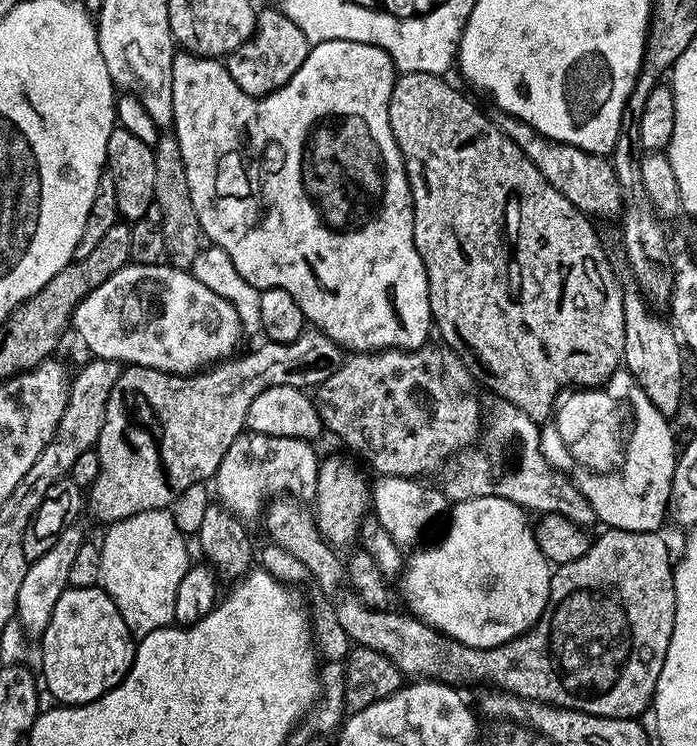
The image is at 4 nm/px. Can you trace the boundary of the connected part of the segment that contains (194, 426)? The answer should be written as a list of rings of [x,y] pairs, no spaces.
[[[315,330],[304,331],[298,338],[294,338],[294,342],[286,342],[285,344],[263,343],[258,345],[253,352],[246,353],[245,356],[240,356],[241,354],[233,355],[227,360],[221,360],[219,363],[191,375],[164,373],[162,370],[131,366],[125,367],[121,371],[120,377],[114,382],[114,386],[110,390],[109,400],[105,404],[105,422],[94,447],[94,451],[98,454],[98,470],[100,473],[92,487],[87,489],[86,492],[86,508],[87,511],[92,511],[94,519],[101,520],[101,525],[107,526],[115,524],[118,520],[130,518],[134,514],[142,514],[146,510],[167,509],[176,501],[176,496],[182,494],[182,490],[190,490],[190,486],[211,481],[215,477],[226,450],[230,450],[230,442],[234,442],[234,438],[238,438],[241,432],[245,431],[250,402],[254,402],[254,398],[258,398],[258,394],[262,394],[262,390],[270,390],[274,386],[294,386],[305,390],[315,389],[317,386],[324,384],[326,378],[330,378],[330,374],[338,371],[346,359],[345,349],[341,348],[339,344],[335,344],[326,333]]]

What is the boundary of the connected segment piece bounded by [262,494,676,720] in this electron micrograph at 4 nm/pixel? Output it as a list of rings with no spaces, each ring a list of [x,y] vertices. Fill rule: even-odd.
[[[287,494],[269,500],[262,513],[269,538],[282,551],[289,552],[316,579],[325,597],[334,598],[335,614],[351,643],[378,650],[378,654],[386,654],[386,658],[395,662],[405,677],[439,680],[441,684],[453,686],[480,684],[485,680],[488,683],[485,685],[502,692],[512,692],[524,700],[537,700],[540,704],[573,708],[591,716],[619,720],[640,718],[647,708],[649,711],[656,694],[658,678],[662,674],[662,662],[666,662],[666,650],[670,650],[676,609],[672,577],[674,560],[668,557],[668,544],[660,532],[631,532],[621,528],[604,530],[600,537],[597,535],[593,539],[582,558],[559,565],[553,571],[550,582],[550,589],[556,588],[556,592],[572,596],[576,604],[588,604],[584,612],[544,612],[528,632],[502,646],[467,648],[407,611],[390,612],[368,608],[355,591],[340,592],[340,579],[343,581],[346,576],[345,561],[336,557],[337,549],[325,540],[313,513],[304,508],[307,507]]]

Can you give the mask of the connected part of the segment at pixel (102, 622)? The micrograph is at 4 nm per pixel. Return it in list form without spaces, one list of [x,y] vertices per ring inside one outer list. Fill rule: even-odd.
[[[100,586],[67,588],[54,606],[54,614],[50,614],[50,622],[39,644],[40,668],[44,671],[43,687],[46,692],[48,687],[49,694],[56,699],[53,701],[64,706],[89,704],[100,696],[105,696],[112,688],[117,688],[124,681],[125,674],[132,669],[132,659],[136,656],[133,633],[129,632],[126,622],[122,622],[122,614],[118,614],[118,606],[114,606],[112,599]]]

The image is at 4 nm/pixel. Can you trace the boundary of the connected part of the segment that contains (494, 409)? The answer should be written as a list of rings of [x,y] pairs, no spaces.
[[[499,398],[491,402],[493,404],[486,408],[486,427],[482,432],[484,456],[479,452],[479,447],[473,446],[459,453],[447,465],[448,488],[443,493],[449,501],[497,496],[514,502],[532,514],[561,512],[578,525],[593,523],[592,508],[584,496],[576,491],[575,484],[558,474],[557,469],[549,464],[542,447],[542,436],[540,440],[541,425],[522,414],[522,410],[510,402]]]

